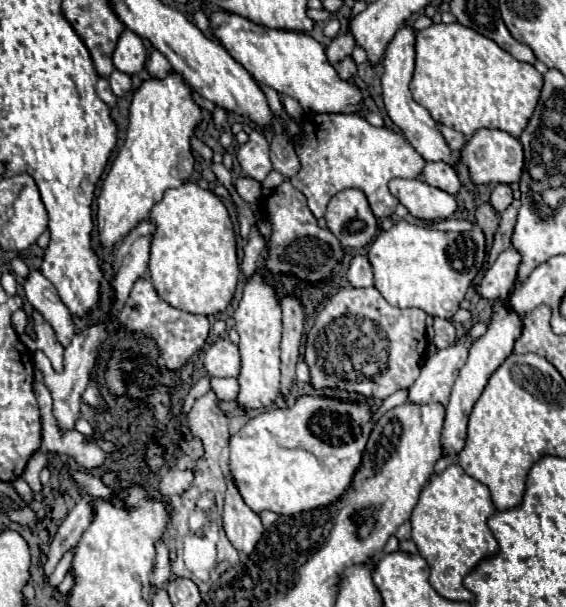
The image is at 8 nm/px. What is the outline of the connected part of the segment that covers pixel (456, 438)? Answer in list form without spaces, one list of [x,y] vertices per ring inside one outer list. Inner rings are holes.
[[[497,300],[493,304],[493,314],[487,322],[487,332],[473,340],[471,348],[469,348],[469,358],[465,362],[465,366],[461,368],[453,390],[451,390],[451,398],[447,404],[447,414],[445,414],[445,428],[443,428],[443,454],[445,456],[457,456],[463,450],[463,444],[467,440],[467,420],[471,414],[471,408],[475,406],[475,400],[481,396],[483,388],[487,386],[487,380],[491,378],[491,374],[503,364],[503,360],[513,352],[513,342],[519,336],[519,328],[521,328],[521,316],[511,312],[505,304],[505,300]]]

